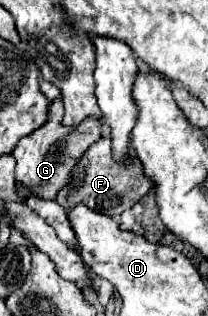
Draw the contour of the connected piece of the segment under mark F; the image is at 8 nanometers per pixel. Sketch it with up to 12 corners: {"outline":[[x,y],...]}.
{"outline":[[100,137],[62,189],[64,209],[84,203],[118,217],[152,187],[136,155],[114,161]]}

